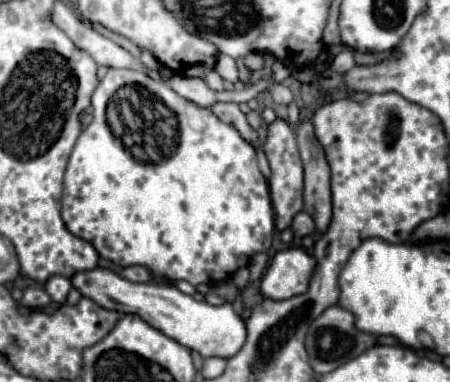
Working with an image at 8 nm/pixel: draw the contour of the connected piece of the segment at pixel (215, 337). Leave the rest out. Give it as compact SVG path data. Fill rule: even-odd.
M101 267L75 273L71 283L75 289L81 291L83 297L93 299L105 309L117 309L119 313L127 311L143 317L149 325L153 325L167 337L179 341L189 349L199 351L201 357L231 359L247 339L245 321L235 313L231 303L223 303L215 307L205 301L195 301L191 295L185 295L175 287L155 285L155 283L131 283L119 277L117 273Z

